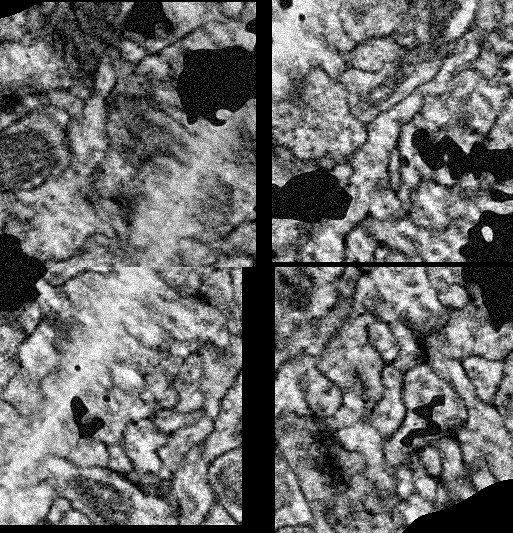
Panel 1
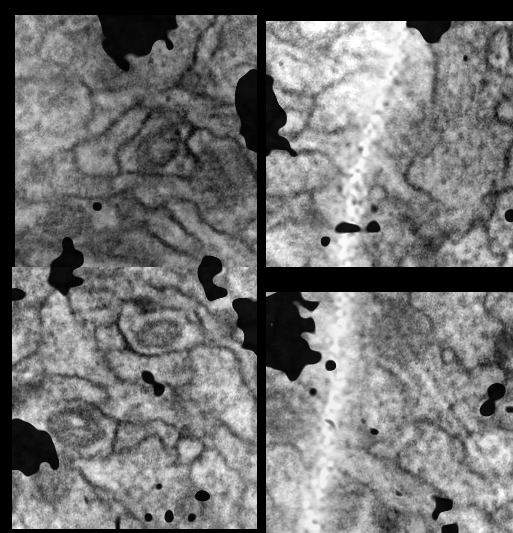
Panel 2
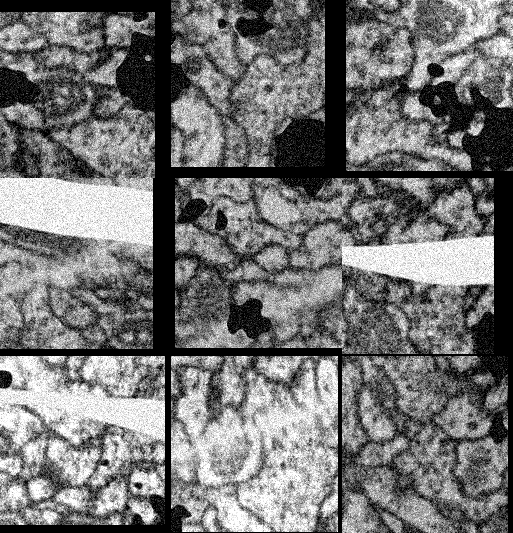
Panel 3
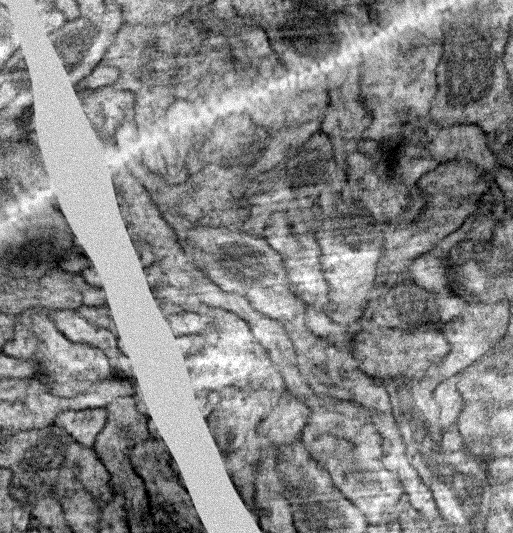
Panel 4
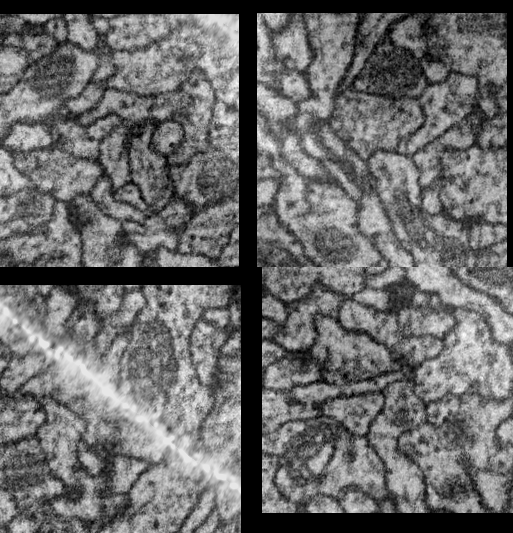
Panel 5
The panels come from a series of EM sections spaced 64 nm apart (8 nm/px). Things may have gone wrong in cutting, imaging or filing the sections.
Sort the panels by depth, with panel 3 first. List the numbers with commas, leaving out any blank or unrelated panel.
3, 2, 5, 4, 1

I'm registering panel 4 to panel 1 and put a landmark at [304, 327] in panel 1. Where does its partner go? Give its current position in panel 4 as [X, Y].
[204, 260]

